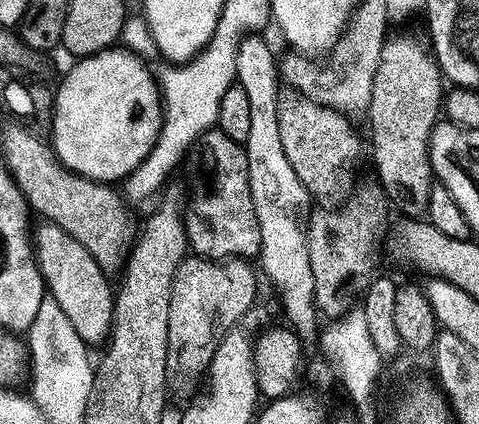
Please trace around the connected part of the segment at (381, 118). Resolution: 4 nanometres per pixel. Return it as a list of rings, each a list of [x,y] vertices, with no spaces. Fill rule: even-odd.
[[[399,33],[396,37],[388,36],[384,45],[381,47],[380,66],[377,67],[377,73],[373,78],[372,99],[368,105],[365,117],[371,120],[371,157],[375,160],[375,173],[378,184],[382,185],[387,193],[390,204],[400,209],[403,215],[423,215],[427,212],[429,203],[429,191],[433,184],[433,174],[431,171],[431,130],[435,128],[441,117],[441,106],[445,92],[445,78],[439,68],[439,62],[435,60],[432,50],[426,44],[422,45],[415,37],[410,37],[407,33]]]

